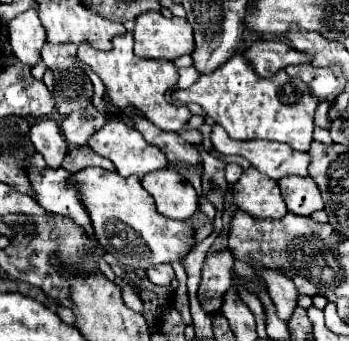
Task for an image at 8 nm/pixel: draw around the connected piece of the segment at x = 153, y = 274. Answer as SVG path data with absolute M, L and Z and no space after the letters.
M155 264L147 270L147 278L157 286L169 286L175 280L175 272L171 264Z

